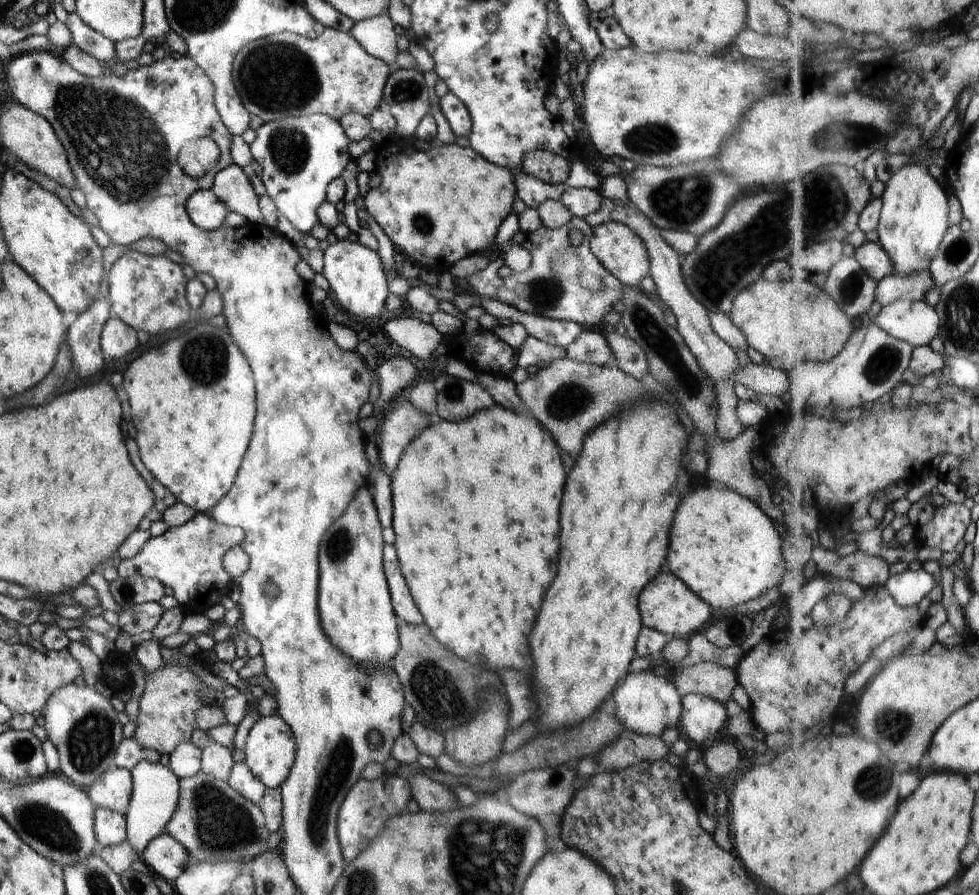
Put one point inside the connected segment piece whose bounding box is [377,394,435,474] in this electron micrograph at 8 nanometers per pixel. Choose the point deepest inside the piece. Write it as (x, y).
(403, 422)

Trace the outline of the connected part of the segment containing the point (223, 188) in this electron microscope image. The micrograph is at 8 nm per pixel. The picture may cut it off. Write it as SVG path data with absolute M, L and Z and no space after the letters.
M228 166L214 175L212 192L226 205L228 210L242 214L248 223L257 222L265 226L259 207L259 196L252 188L242 167Z

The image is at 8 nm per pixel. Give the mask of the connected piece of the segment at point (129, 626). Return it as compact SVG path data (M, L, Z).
M159 601L132 605L119 613L118 628L132 636L144 631L153 631L164 611Z

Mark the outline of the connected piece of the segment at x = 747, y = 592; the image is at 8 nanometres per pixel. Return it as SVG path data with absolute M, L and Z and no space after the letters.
M700 486L700 488L696 488L696 490L692 490L692 492L682 496L682 502L678 506L678 512L676 512L676 526L672 530L672 544L670 544L670 552L668 552L668 562L670 562L672 574L683 580L683 583L696 596L705 600L713 609L729 609L732 611L734 607L740 606L740 604L744 604L744 602L748 602L750 599L756 599L767 591L772 592L777 597L786 587L791 579L791 575L785 568L785 561L782 557L782 542L779 527L754 502L736 494L733 490L726 488L726 486L722 486L722 490Z

